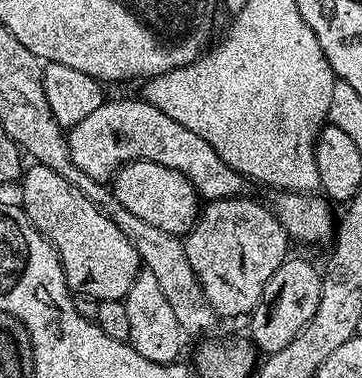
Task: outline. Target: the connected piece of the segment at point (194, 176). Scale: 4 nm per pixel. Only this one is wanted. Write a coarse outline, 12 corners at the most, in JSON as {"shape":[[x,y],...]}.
{"shape":[[136,98],[67,131],[107,183],[128,162],[182,172],[204,200],[245,193],[202,136]]}

